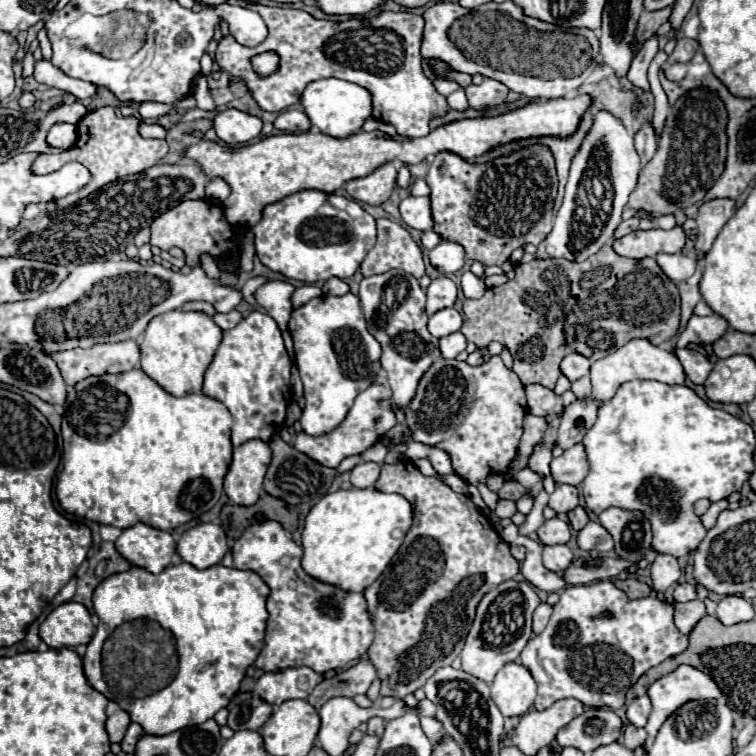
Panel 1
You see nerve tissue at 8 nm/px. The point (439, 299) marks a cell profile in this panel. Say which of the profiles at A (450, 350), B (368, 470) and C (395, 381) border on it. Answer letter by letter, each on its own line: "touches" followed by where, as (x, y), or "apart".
A: apart
B: apart
C: touches (425, 303)

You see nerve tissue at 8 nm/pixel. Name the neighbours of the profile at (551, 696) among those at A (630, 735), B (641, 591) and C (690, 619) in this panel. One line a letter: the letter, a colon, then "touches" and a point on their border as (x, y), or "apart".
A: apart
B: touches (626, 594)
C: touches (675, 624)

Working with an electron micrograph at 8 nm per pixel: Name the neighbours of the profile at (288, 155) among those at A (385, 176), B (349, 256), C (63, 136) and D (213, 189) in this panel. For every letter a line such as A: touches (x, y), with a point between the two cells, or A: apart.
A: touches (369, 173)
B: touches (286, 196)
C: apart
D: touches (226, 183)

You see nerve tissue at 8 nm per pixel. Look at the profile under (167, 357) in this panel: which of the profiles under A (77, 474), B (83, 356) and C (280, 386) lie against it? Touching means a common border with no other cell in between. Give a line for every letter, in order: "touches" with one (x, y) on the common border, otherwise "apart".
A: touches (163, 388)
B: touches (139, 353)
C: touches (211, 362)

